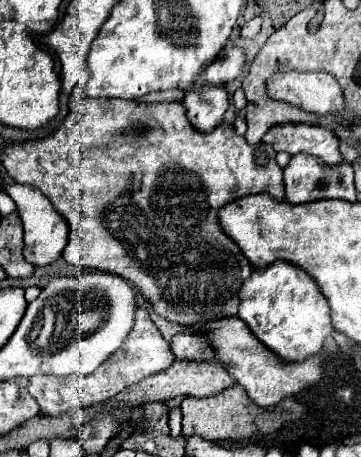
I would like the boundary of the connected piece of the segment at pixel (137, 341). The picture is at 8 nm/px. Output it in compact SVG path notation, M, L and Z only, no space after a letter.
M140 306L136 310L136 324L134 324L134 330L130 332L128 340L96 372L92 372L90 376L66 376L66 378L60 378L60 376L32 376L30 384L26 386L26 392L36 398L36 402L40 404L40 410L44 414L60 416L68 410L104 404L104 402L112 400L124 388L152 376L152 374L158 374L158 372L166 370L174 360L176 358L170 350L170 344L162 338L160 330L150 320L148 310Z

